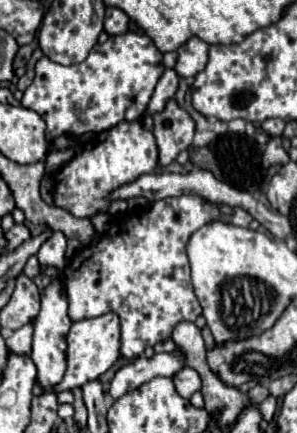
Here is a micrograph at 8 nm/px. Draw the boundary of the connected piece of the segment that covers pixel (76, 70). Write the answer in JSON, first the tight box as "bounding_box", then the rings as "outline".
{"bounding_box":[22,33,164,141],"outline":[[[124,33],[124,35],[112,35],[104,43],[96,43],[90,51],[90,55],[78,63],[78,65],[58,65],[50,61],[48,57],[42,57],[36,63],[36,77],[32,85],[24,91],[22,97],[22,107],[36,111],[48,125],[46,137],[52,141],[58,135],[70,135],[78,137],[84,133],[102,133],[106,129],[112,129],[118,125],[118,121],[138,121],[146,107],[148,101],[154,93],[154,87],[158,79],[164,73],[164,63],[162,63],[162,53],[156,49],[156,45],[150,41],[150,37],[140,35],[140,33]]]}

